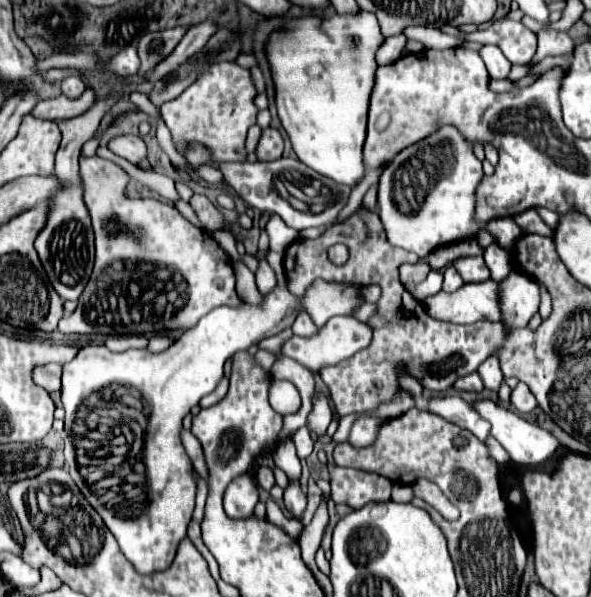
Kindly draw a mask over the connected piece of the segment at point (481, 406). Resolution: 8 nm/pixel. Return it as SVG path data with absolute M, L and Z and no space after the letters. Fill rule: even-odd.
M483 399L483 401L475 401L473 403L475 411L491 423L491 435L505 447L505 451L509 453L509 457L517 463L517 465L525 465L525 467L535 467L543 461L547 461L559 447L559 441L545 429L541 429L539 425L533 425L525 419L521 419L517 413L513 413L511 409L505 409L503 405L491 401L491 399Z

